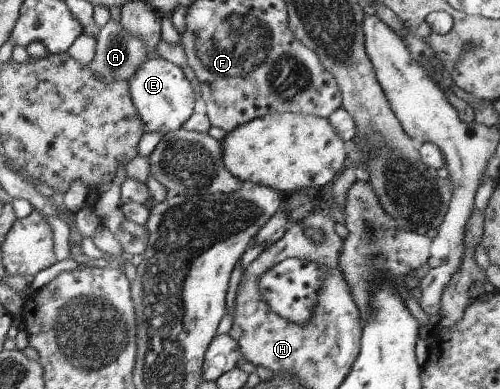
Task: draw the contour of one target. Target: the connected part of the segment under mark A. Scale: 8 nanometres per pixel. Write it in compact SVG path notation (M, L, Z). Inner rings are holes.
M109 20L102 28L99 28L95 41L95 53L88 66L101 83L117 80L128 81L135 68L149 55L143 42L139 38L133 37L132 34L127 33L119 22Z

